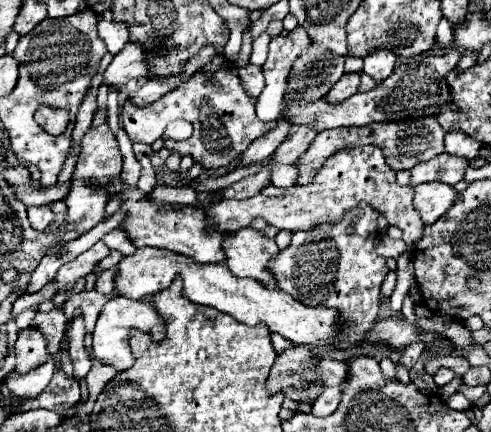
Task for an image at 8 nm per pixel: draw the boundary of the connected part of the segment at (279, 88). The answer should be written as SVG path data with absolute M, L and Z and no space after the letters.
M300 26L290 30L288 36L276 36L270 40L266 64L262 66L266 86L256 104L256 114L260 120L278 120L282 98L286 94L288 72L292 70L292 64L300 58L300 54L310 46L312 40L308 40L308 34Z

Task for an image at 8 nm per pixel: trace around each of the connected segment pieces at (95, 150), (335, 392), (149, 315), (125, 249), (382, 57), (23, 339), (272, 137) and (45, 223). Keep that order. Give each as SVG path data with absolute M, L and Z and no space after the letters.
M108 122L100 124L96 130L86 132L86 136L82 138L82 154L72 174L72 192L66 198L66 206L68 206L66 222L70 222L72 228L64 228L62 242L78 238L80 234L88 232L98 222L102 222L102 218L106 216L106 200L110 196L104 196L104 188L92 188L92 184L108 184L112 176L120 176L120 170L122 170L122 154L114 134L110 132Z
M326 388L314 402L312 402L312 414L316 416L328 416L332 414L340 404L340 388Z
M116 296L110 298L96 322L96 328L92 332L92 354L98 362L110 364L116 370L126 370L132 366L134 356L130 352L130 344L128 344L128 328L148 328L150 334L158 334L162 330L162 320L156 314L156 310L152 308L150 302L146 300L130 300L124 296Z
M120 228L108 232L108 234L104 236L104 244L106 244L110 250L120 250L122 254L134 254L134 252L136 252L136 248L132 246L132 242L124 236L124 230L120 230Z
M376 48L376 52L368 52L368 56L364 56L364 74L372 76L376 82L382 82L392 68L396 66L396 56L392 52L388 52L388 48Z
M34 328L20 330L16 346L14 346L14 356L16 356L16 368L14 370L20 374L26 374L32 368L44 364L48 358L44 336Z
M280 116L278 126L270 132L266 132L264 136L260 136L258 140L254 140L244 152L242 158L238 162L238 166L242 164L254 164L254 162L264 162L266 158L270 158L274 154L274 150L284 142L284 138L290 134L290 122Z
M32 206L28 208L28 218L34 230L46 230L54 222L54 212L48 206Z

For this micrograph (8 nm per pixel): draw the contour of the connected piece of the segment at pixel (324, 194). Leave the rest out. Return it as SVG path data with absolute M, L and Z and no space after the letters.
M362 146L354 150L336 152L324 168L316 174L316 178L306 186L292 186L284 196L266 198L262 194L248 198L248 200L220 200L218 204L208 208L210 226L216 226L220 232L234 232L248 226L254 218L264 218L268 224L276 228L284 228L288 232L308 230L316 224L328 224L340 220L344 212L354 208L356 204L364 202L370 204L374 210L382 212L392 226L398 226L404 232L404 242L412 248L424 230L424 222L412 204L414 190L396 184L396 172L384 162L384 154L376 146Z

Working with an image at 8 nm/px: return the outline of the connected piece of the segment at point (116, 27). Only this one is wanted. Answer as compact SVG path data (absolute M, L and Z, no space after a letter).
M98 20L98 36L106 42L110 54L118 54L128 42L128 28L124 22Z

